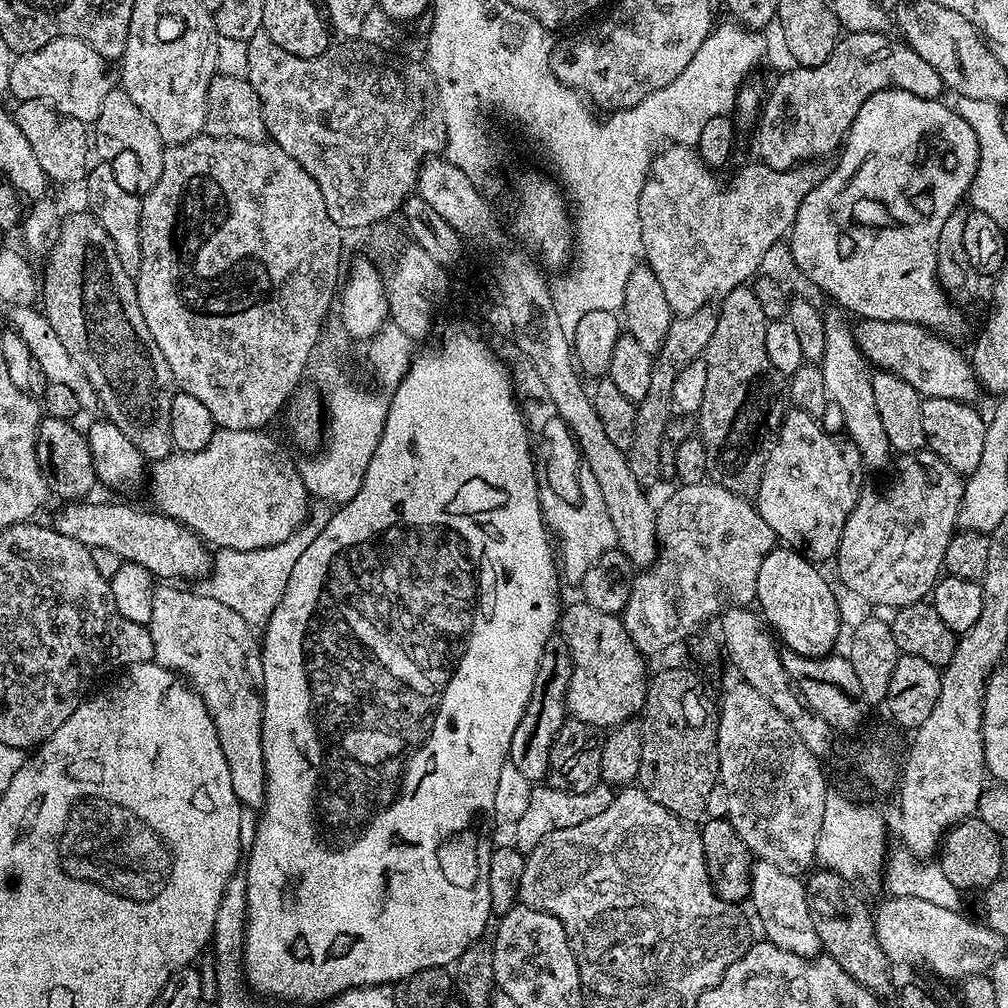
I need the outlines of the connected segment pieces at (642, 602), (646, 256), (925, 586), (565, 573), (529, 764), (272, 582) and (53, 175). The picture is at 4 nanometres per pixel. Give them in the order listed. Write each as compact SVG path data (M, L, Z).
M711 482L680 484L677 489L665 498L664 505L661 503L656 513L656 561L633 579L630 598L622 613L630 642L634 642L645 658L682 643L699 624L706 623L711 616L719 617L729 602L736 606L751 605L756 599L758 570L766 554L778 544L774 530L766 526L766 518L762 518L751 499L735 496Z
M668 146L656 153L638 198L638 222L643 263L658 280L666 302L676 316L689 316L727 292L747 285L761 271L766 250L791 233L798 206L824 180L826 168L820 162L805 162L795 168L774 170L766 163L748 164L723 184L713 169L701 162L688 146Z
M930 450L897 455L888 474L888 481L881 488L865 486L860 489L858 502L850 518L846 518L834 565L841 582L854 595L872 604L899 610L921 603L942 575L946 546L950 546L950 538L958 528L956 519L962 506L965 477Z
M581 467L580 495L563 500L548 494L543 497L542 507L545 525L558 541L558 568L562 573L563 583L579 586L582 578L586 578L586 570L590 570L590 566L594 566L594 562L598 562L602 554L617 547L614 522L610 522L606 502L602 502L602 490L598 487L598 478L594 478L588 467Z
M552 635L542 646L542 658L538 658L538 670L534 678L534 690L530 690L530 698L526 702L526 710L522 714L522 722L518 722L518 730L514 730L514 738L510 738L508 760L518 766L527 780L540 782L548 775L550 750L554 746L554 738L563 726L568 711L568 687L572 673L570 650L564 637Z
M324 506L316 507L311 509L304 525L290 534L286 542L278 542L278 546L258 550L219 549L215 553L211 570L199 581L200 595L214 598L214 602L222 602L222 606L230 606L230 610L240 615L249 628L263 629L270 614L274 614L278 602L282 602L282 594L286 594L286 582L290 582L290 574L298 563L298 558L302 558L302 553L308 549L310 542L318 538L320 529L328 525L329 509Z
M21 100L15 105L16 125L26 134L26 142L34 150L34 158L38 158L38 166L42 166L45 176L53 185L76 184L85 179L90 167L90 132L78 118L70 118L52 107L47 100Z

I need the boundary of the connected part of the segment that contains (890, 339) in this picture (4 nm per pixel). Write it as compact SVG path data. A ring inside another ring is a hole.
M860 318L855 321L854 331L856 333L856 347L864 355L865 361L873 369L894 374L898 378L902 378L902 382L910 382L910 386L914 386L914 390L920 397L954 398L963 404L975 405L976 399L982 396L982 389L972 369L971 359L965 353L963 356L948 341L948 338L933 332L931 328L923 328L921 324L911 324L901 320L866 320Z

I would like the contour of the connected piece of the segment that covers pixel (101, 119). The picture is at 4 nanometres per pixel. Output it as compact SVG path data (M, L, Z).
M113 90L106 94L106 102L102 102L102 114L98 114L94 125L94 152L101 161L115 161L115 156L120 156L123 152L129 152L136 159L136 164L147 180L140 180L134 184L135 189L140 192L147 192L153 184L162 178L162 162L166 145L164 139L158 134L158 126L146 118L123 90Z

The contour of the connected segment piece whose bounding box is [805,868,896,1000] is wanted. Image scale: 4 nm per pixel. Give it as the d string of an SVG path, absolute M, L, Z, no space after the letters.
M825 868L819 871L813 871L805 879L805 888L810 918L818 933L821 949L834 958L842 970L846 970L855 981L866 986L881 1000L887 1000L891 995L893 997L896 992L896 986L892 984L894 970L877 940L871 907L868 908L856 894L857 889L851 881Z

